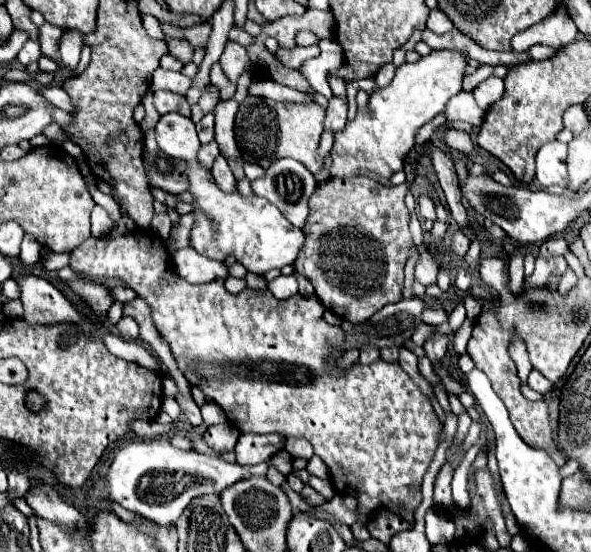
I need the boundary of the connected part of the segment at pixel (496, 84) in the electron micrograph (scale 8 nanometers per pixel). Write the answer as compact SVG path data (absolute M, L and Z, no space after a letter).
M488 77L484 83L480 83L474 91L474 99L476 99L476 103L482 107L482 109L486 109L486 107L490 107L492 103L496 103L500 97L502 97L502 93L504 93L504 83L502 83L502 79L498 79L498 77Z

